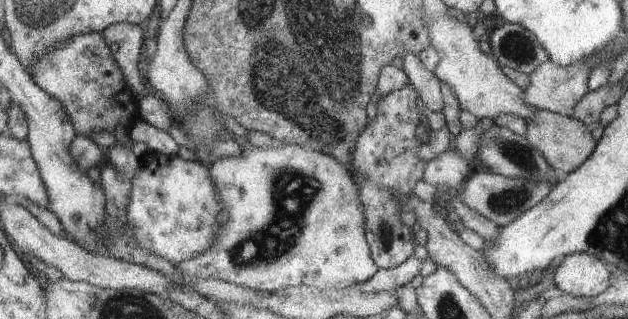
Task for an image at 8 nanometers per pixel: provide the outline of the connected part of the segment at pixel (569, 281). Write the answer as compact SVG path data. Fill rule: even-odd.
M574 253L562 259L554 271L554 283L564 294L591 299L610 287L609 265L588 253Z

